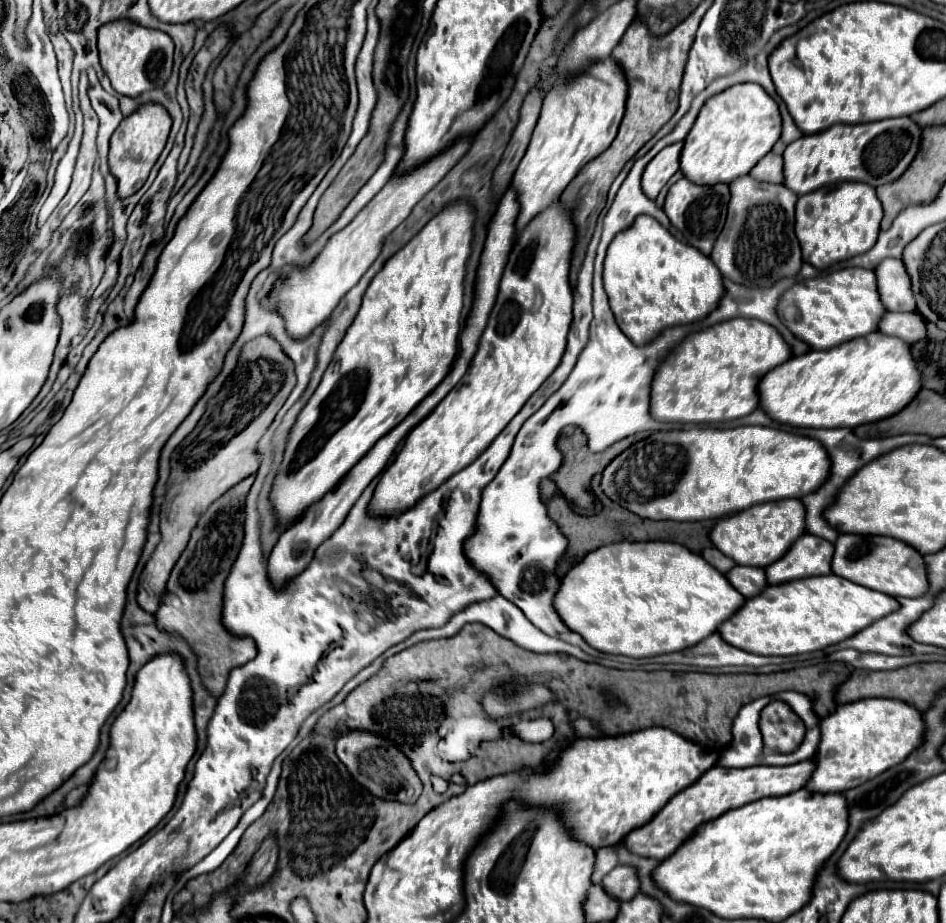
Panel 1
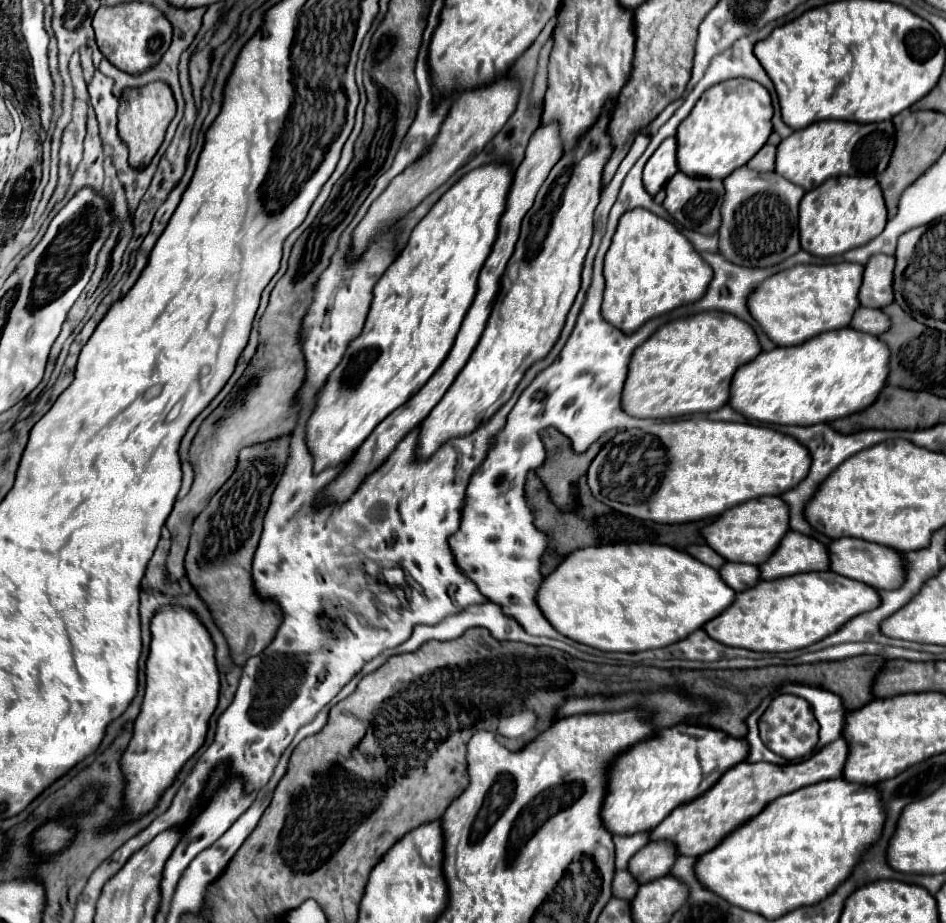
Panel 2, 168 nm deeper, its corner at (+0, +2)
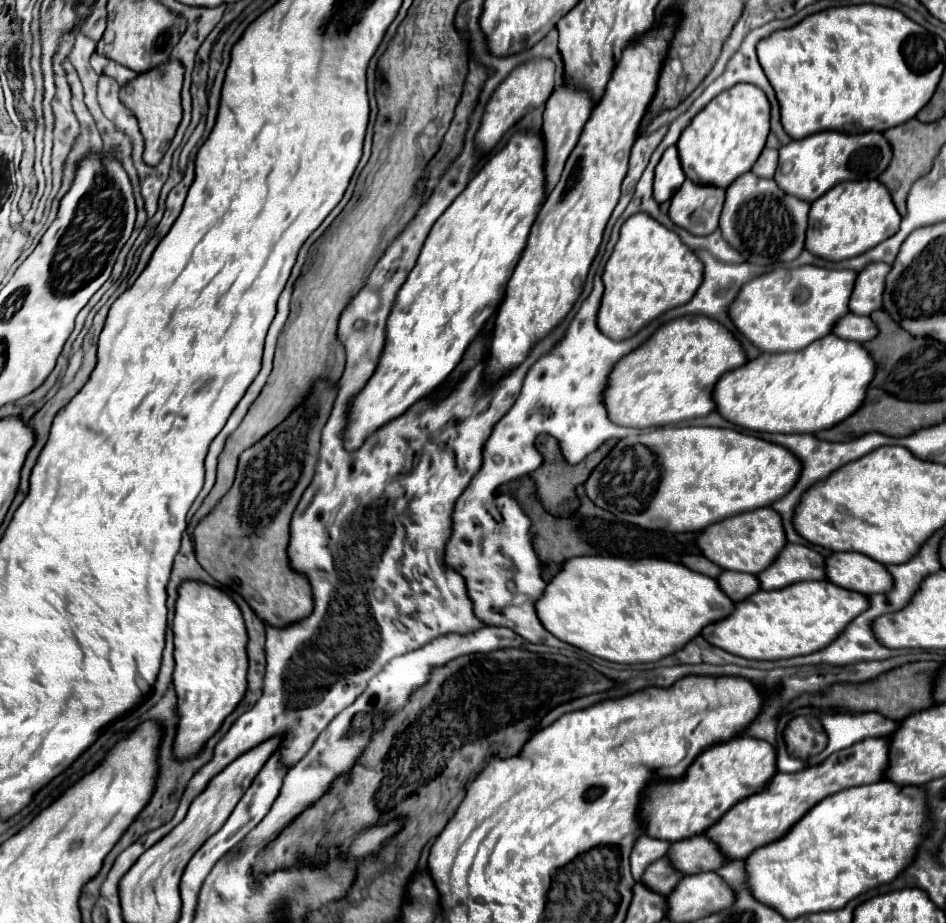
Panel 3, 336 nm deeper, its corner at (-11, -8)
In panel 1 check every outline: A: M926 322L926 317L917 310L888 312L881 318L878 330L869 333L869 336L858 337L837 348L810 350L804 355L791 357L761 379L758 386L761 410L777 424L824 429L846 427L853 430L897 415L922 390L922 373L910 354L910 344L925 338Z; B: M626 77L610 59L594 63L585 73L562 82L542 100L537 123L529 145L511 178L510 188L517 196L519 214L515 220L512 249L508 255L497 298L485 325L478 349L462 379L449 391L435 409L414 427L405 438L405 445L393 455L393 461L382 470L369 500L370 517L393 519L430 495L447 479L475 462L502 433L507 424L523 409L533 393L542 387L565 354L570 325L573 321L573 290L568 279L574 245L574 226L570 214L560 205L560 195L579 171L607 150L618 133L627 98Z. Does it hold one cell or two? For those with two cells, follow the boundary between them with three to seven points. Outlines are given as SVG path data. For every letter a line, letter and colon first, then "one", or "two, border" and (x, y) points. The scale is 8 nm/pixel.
A: two, border (878, 330), (884, 334), (898, 336), (910, 343)
B: two, border (559, 200), (557, 199), (539, 212), (520, 231), (515, 241)

